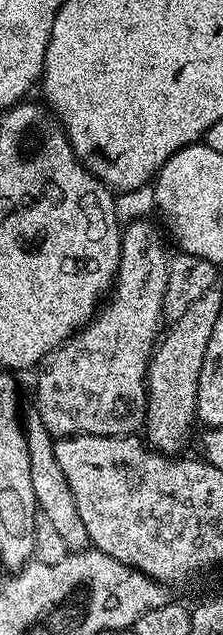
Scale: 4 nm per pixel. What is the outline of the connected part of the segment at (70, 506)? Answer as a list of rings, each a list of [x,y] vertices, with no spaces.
[[[29,410],[22,419],[24,436],[26,437],[26,453],[30,453],[30,481],[34,484],[34,497],[39,514],[54,525],[59,536],[72,551],[83,551],[89,546],[86,525],[82,525],[82,517],[78,517],[78,509],[74,505],[74,493],[70,493],[70,485],[66,481],[66,473],[62,473],[58,465],[58,457],[54,457],[56,448],[54,437],[42,425],[42,417],[35,410]]]

